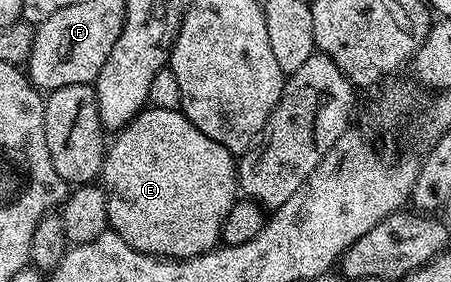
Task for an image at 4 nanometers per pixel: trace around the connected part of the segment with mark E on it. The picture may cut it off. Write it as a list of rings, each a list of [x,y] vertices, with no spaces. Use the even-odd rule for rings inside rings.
[[[146,108],[141,113],[136,114],[124,128],[116,131],[114,138],[117,139],[114,142],[112,139],[108,143],[105,162],[101,165],[99,175],[107,196],[109,230],[123,240],[127,240],[127,244],[131,244],[131,248],[144,254],[154,254],[157,258],[194,258],[200,254],[208,254],[210,250],[214,249],[221,242],[221,229],[223,228],[223,220],[227,220],[227,212],[231,212],[233,205],[239,201],[235,155],[227,148],[223,148],[223,144],[215,144],[215,140],[211,140],[211,136],[203,136],[203,132],[199,132],[199,128],[195,128],[195,124],[191,124],[191,120],[187,120],[180,110]]]

